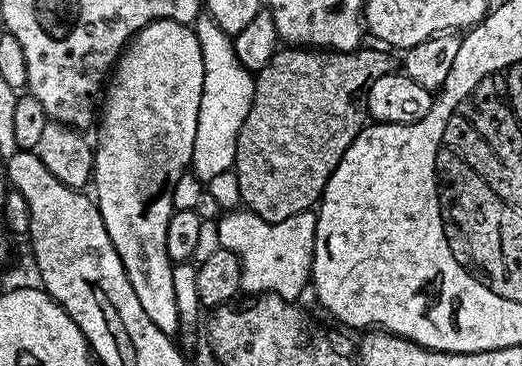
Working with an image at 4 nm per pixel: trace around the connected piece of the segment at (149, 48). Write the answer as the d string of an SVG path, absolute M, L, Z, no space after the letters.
M161 19L140 29L126 44L126 50L118 56L113 68L100 111L100 126L97 128L99 143L94 147L92 187L98 190L98 212L108 229L108 237L112 237L116 253L120 253L128 281L132 289L136 289L136 297L140 297L144 313L152 317L152 325L156 325L156 329L171 337L177 336L180 328L176 289L172 285L174 263L166 252L168 221L175 212L172 189L191 166L204 73L204 57L193 26Z

